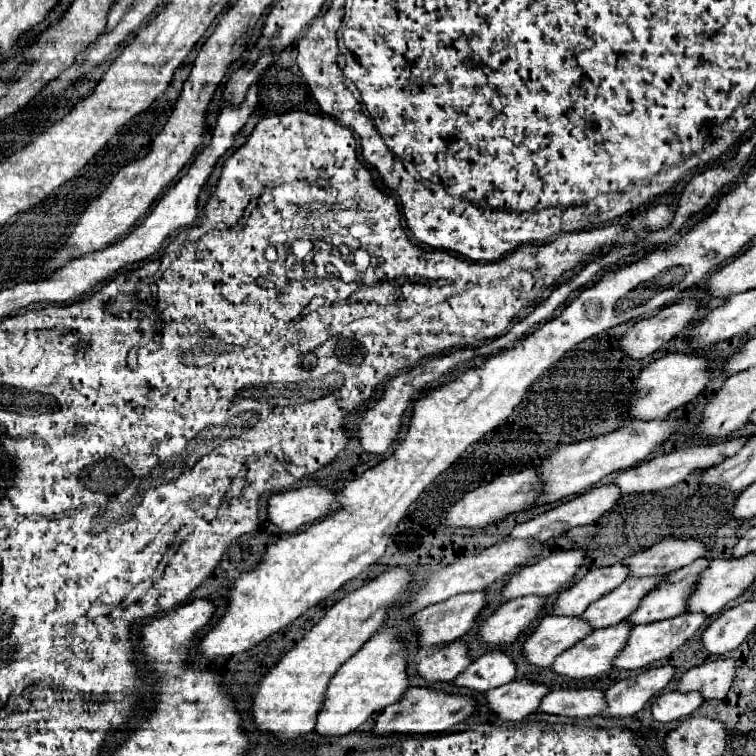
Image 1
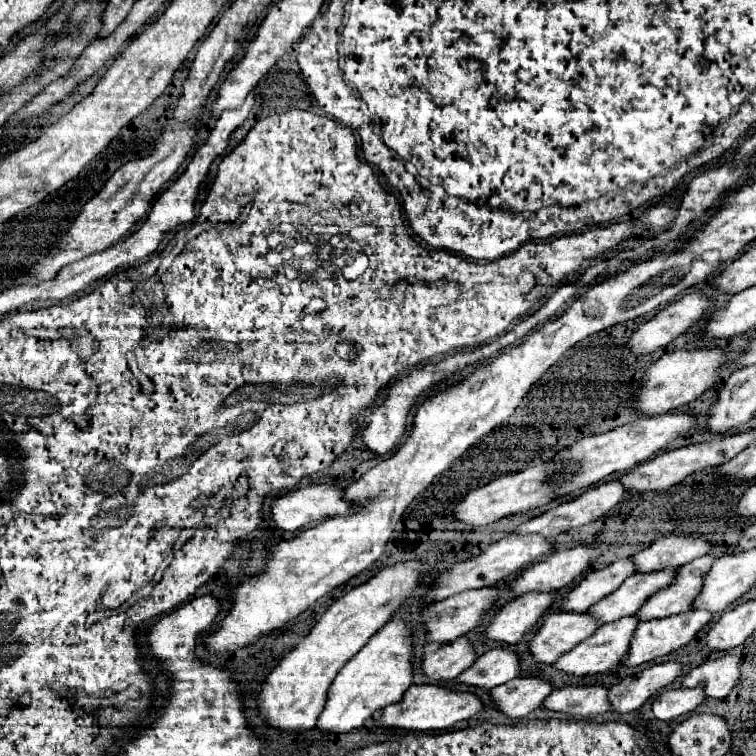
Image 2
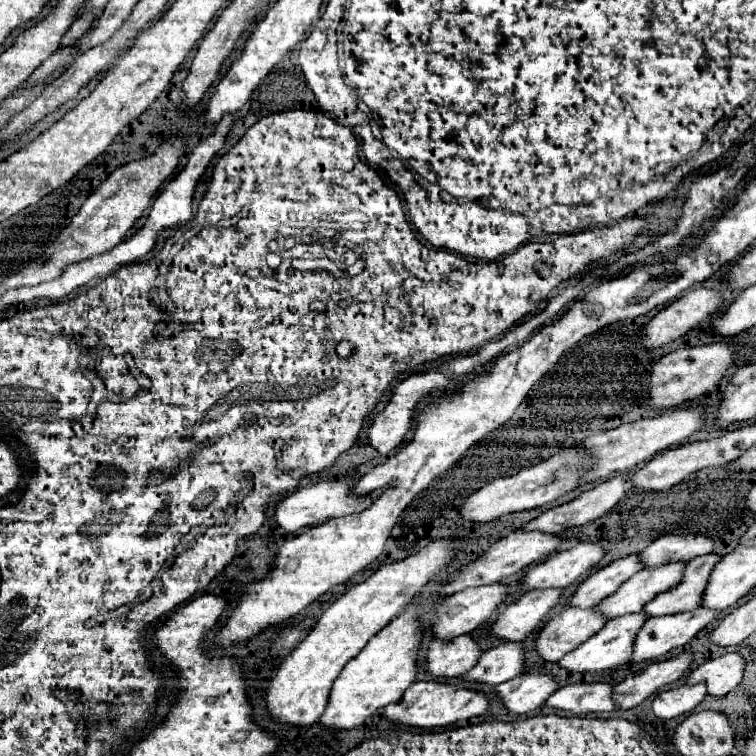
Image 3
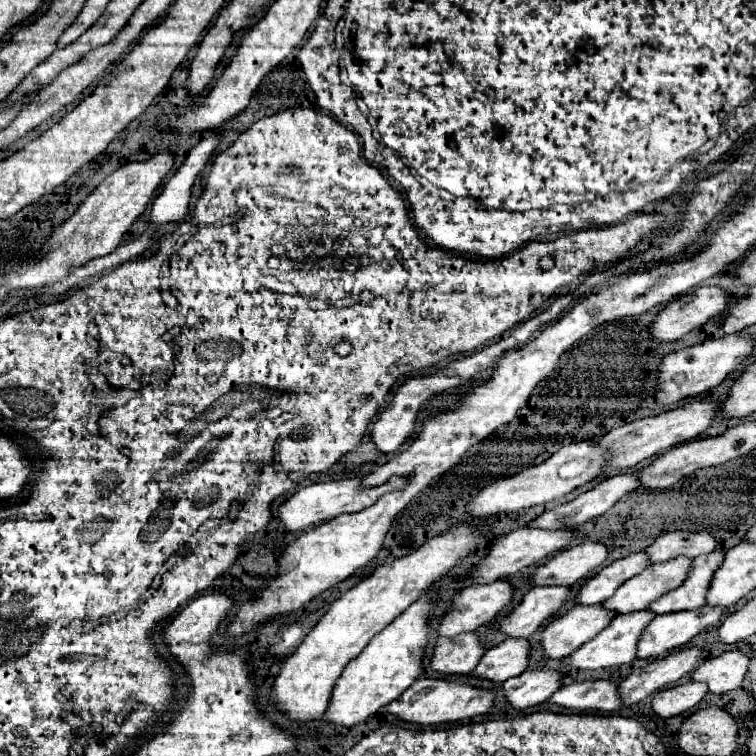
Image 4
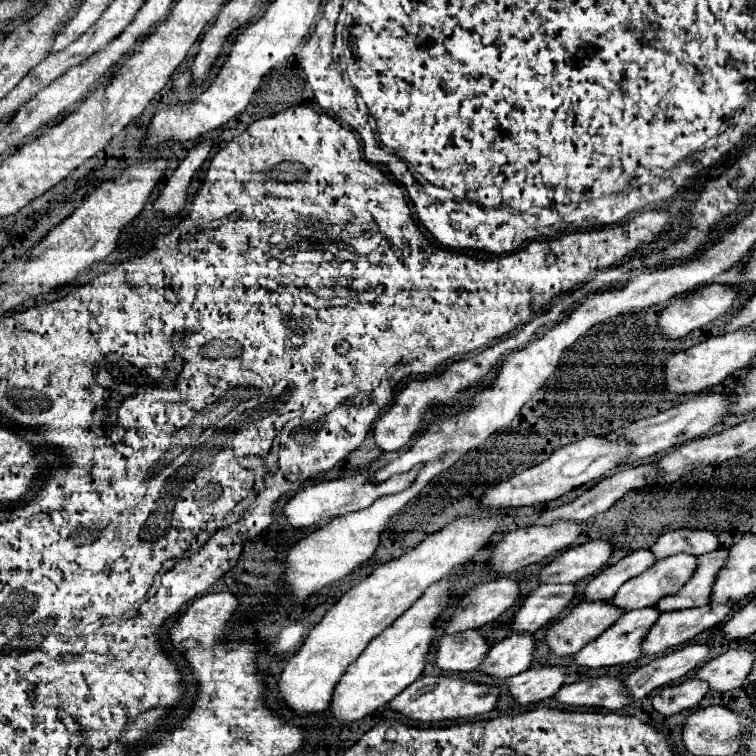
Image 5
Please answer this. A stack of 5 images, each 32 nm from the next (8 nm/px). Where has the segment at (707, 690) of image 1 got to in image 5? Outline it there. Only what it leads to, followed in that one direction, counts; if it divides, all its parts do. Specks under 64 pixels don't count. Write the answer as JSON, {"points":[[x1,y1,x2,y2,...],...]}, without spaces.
{"points":[[732,648,704,662,696,670,696,678,708,682,710,690,714,692,728,692,742,686,744,678,752,670,752,662,754,662,752,652,744,648]]}

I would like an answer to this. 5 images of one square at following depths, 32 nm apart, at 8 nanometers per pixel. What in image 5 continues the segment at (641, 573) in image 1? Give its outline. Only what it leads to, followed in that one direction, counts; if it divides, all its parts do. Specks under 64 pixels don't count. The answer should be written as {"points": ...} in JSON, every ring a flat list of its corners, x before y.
{"points":[[672,530,662,534,654,546,650,546,650,552,656,556,656,560,674,556,674,554,692,554,700,556,704,552,712,552,718,548,718,536,710,530]]}

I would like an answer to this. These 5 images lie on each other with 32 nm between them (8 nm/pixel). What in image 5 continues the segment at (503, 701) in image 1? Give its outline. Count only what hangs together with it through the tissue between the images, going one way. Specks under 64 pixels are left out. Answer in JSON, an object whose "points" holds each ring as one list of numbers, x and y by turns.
{"points":[[542,666,542,668,530,668,518,676,508,678,506,686,510,698,518,706,530,706,552,698,562,686,564,678,566,678,564,668]]}

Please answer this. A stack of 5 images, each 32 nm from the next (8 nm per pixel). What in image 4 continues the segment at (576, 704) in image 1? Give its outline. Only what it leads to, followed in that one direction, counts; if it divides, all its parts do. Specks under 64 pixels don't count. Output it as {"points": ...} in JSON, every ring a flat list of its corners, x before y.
{"points":[[590,680,590,682,574,682,568,686,562,686,550,698,550,704,568,708,574,714,614,712,622,708,618,686,610,680]]}

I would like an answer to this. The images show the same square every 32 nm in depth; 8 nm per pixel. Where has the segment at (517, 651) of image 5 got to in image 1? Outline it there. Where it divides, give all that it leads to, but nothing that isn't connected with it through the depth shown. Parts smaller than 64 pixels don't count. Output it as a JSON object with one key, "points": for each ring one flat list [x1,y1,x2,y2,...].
{"points":[[488,652,472,662,464,672,454,678,454,686,468,688,472,692,488,692,504,686,516,676,516,666,504,652]]}

